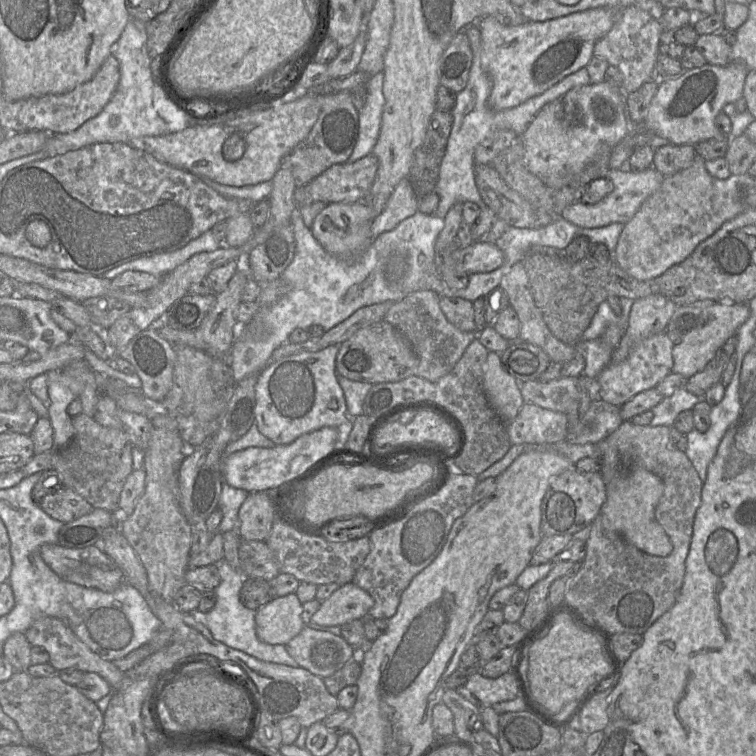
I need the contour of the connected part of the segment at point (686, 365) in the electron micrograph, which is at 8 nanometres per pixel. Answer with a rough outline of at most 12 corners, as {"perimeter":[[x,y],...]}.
{"perimeter":[[748,303],[678,306],[665,328],[672,372],[702,371],[749,316]]}

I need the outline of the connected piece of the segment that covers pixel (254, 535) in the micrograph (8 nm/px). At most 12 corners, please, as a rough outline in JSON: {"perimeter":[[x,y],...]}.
{"perimeter":[[250,493],[238,512],[241,539],[266,541],[273,497]]}

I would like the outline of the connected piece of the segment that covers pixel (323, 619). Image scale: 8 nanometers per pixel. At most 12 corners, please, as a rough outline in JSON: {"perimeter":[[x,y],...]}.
{"perimeter":[[349,582],[321,602],[311,621],[342,626],[366,618],[374,599]]}

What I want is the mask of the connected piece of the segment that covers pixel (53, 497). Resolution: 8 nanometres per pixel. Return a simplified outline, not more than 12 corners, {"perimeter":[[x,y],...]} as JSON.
{"perimeter":[[64,486],[43,497],[39,506],[63,524],[94,509]]}

